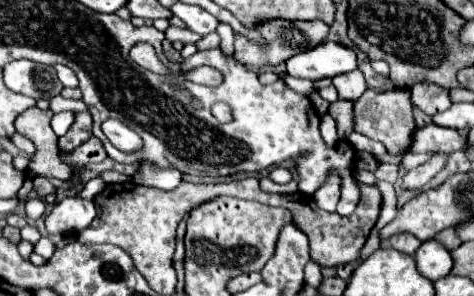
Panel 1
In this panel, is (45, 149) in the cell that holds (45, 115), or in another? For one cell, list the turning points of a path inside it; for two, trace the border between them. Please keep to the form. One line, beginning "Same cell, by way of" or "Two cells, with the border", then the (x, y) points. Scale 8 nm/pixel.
Same cell, by way of (39, 132)

